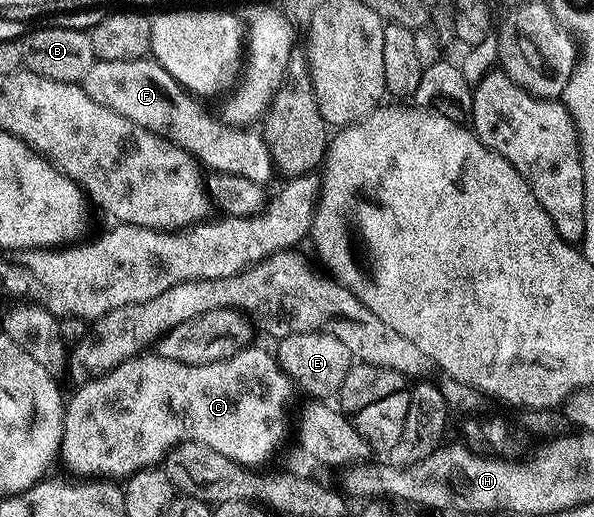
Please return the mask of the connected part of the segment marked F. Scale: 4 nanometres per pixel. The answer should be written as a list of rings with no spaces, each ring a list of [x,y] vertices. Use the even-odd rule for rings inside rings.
[[[154,58],[125,61],[100,59],[91,66],[87,76],[82,79],[81,86],[85,93],[89,93],[89,97],[93,97],[93,101],[97,101],[97,105],[105,105],[105,109],[113,109],[113,113],[129,117],[133,125],[141,125],[154,135],[177,144],[183,151],[188,151],[208,172],[261,184],[266,184],[267,178],[273,175],[267,142],[258,130],[240,129],[220,120],[215,121],[199,105],[199,99],[184,91],[175,76],[156,63]]]

